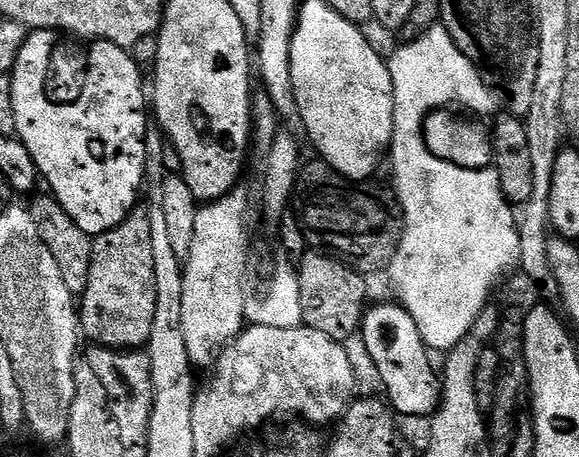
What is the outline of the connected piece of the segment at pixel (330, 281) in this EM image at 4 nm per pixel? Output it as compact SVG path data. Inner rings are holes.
M310 249L299 259L296 272L298 289L302 293L303 326L318 329L318 333L326 333L326 337L337 341L346 340L361 330L370 303L363 274L347 266L351 267L323 250Z

